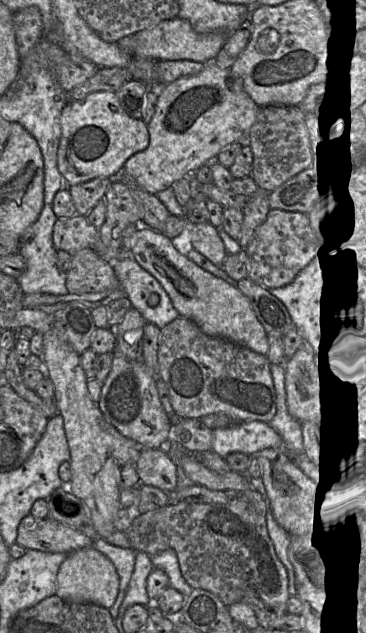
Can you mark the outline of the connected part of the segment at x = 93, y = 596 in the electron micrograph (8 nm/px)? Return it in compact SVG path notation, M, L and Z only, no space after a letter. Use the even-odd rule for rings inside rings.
M93 547L83 548L68 554L57 574L56 595L67 602L93 603L111 608L119 592L120 579L114 564Z

